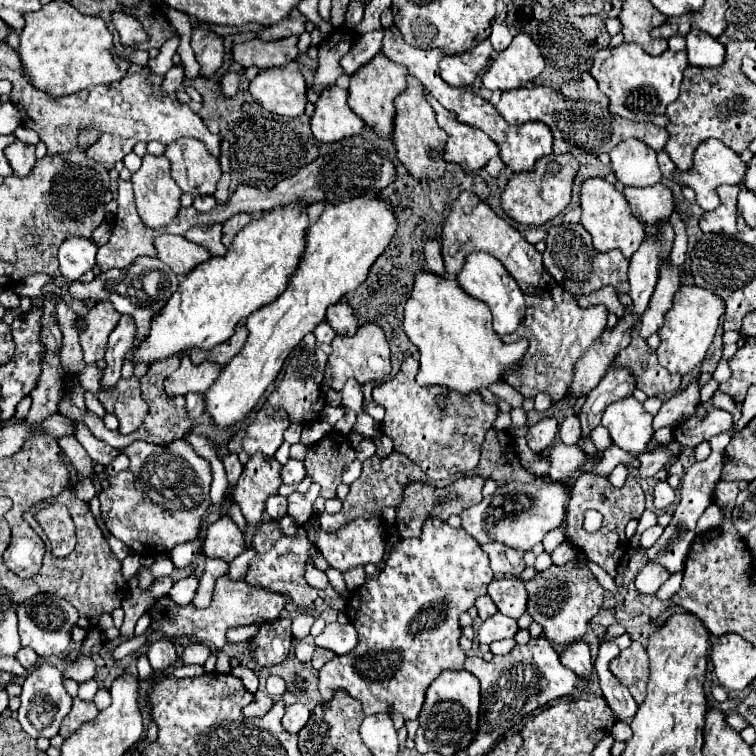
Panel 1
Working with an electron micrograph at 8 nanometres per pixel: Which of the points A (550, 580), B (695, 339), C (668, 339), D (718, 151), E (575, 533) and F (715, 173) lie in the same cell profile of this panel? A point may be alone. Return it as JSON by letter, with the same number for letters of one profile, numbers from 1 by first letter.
{"A":1,"B":2,"C":2,"D":3,"E":4,"F":3}

